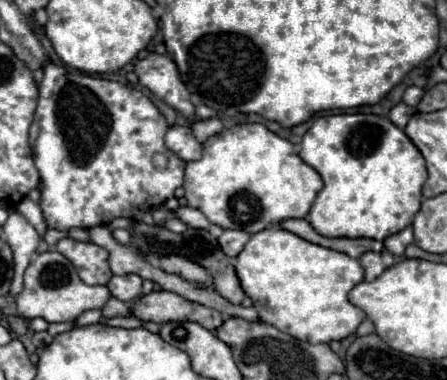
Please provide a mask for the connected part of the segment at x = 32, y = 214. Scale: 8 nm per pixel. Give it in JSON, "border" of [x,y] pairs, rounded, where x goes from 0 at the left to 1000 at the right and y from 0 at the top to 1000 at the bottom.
{"border":[[[54,521],[54,526],[36,542],[36,553],[58,568],[58,579],[81,600],[81,611],[85,611],[89,621],[103,616],[103,605],[107,605],[107,600],[103,600],[103,579],[94,579],[94,547],[85,547],[81,532],[72,532],[67,521]]]}

